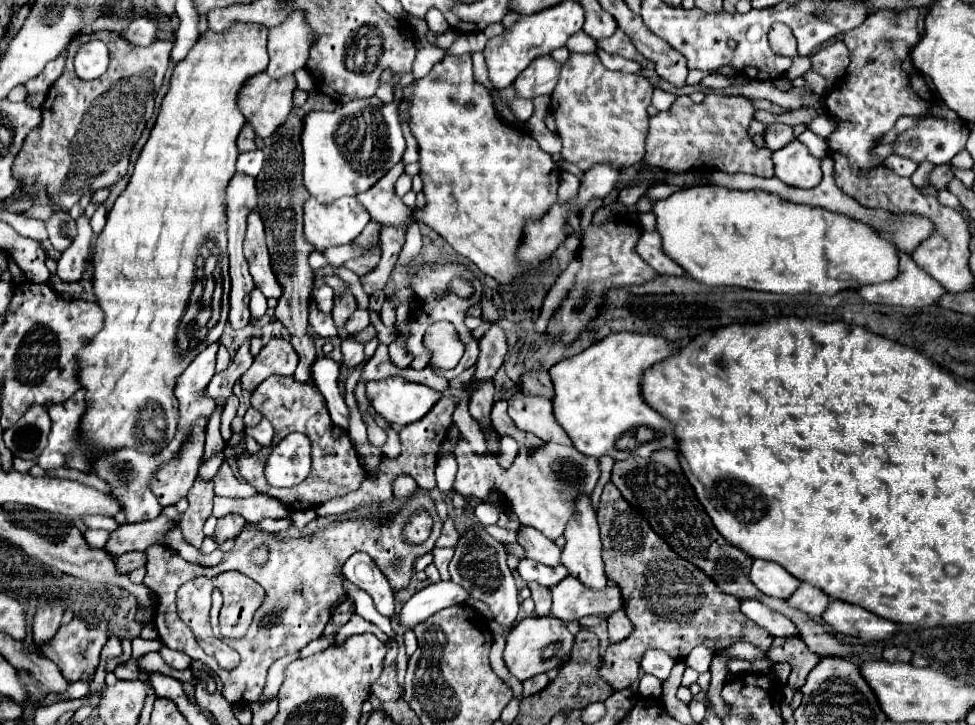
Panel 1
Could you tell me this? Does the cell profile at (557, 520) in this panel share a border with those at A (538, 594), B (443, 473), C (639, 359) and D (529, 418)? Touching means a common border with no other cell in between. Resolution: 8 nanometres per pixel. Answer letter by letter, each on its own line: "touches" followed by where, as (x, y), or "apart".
A: apart
B: touches (456, 470)
C: touches (583, 454)
D: touches (558, 443)

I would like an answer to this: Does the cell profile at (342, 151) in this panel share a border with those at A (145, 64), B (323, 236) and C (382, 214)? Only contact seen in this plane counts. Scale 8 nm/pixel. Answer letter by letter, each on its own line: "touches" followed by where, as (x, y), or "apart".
A: apart
B: touches (333, 201)
C: touches (379, 179)

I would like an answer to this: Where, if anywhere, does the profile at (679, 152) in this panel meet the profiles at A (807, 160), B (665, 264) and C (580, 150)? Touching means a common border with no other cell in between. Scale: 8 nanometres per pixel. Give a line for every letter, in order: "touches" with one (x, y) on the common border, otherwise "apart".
A: touches (772, 164)
B: apart
C: touches (645, 140)

